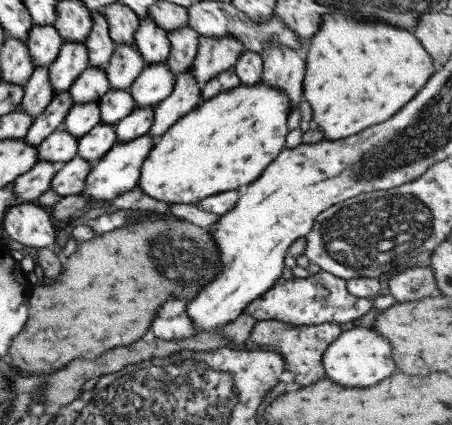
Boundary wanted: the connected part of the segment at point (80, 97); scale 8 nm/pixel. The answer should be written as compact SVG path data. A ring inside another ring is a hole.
M88 66L70 85L73 104L97 102L110 89L106 73L102 67Z

